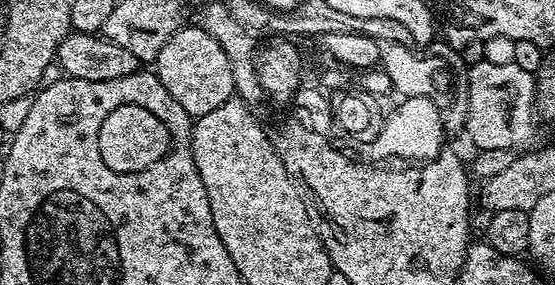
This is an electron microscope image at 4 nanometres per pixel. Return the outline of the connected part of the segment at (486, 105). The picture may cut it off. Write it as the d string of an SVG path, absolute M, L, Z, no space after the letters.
M511 60L505 62L477 62L468 67L467 83L467 127L469 138L476 145L478 151L485 149L501 148L514 152L525 152L534 145L537 138L537 90L535 77L526 67L517 66Z

